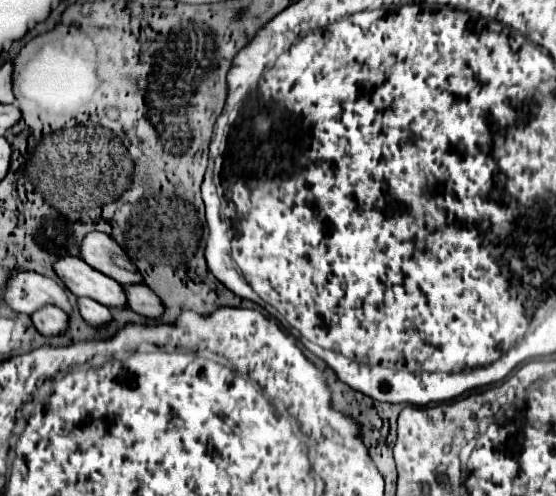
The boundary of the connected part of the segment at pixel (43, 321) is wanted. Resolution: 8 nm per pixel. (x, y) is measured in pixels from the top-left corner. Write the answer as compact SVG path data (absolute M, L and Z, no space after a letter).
M43 305L43 309L37 309L31 315L31 319L43 335L57 335L67 327L67 313L55 305Z

